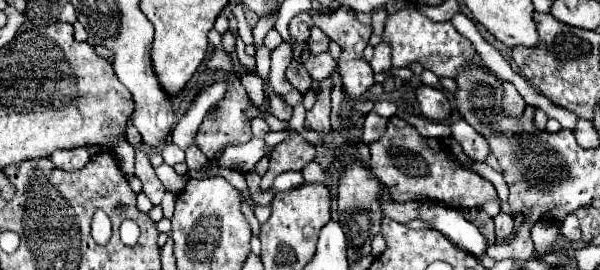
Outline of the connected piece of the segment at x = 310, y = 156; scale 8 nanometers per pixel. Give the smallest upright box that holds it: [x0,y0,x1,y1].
[260,131,316,191]

